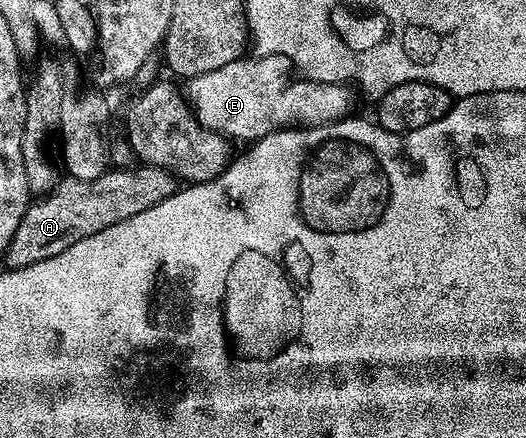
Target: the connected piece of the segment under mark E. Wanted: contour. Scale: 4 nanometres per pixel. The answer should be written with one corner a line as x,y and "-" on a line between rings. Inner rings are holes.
256,55
255,60
247,59
234,60
229,66
221,66
221,70
209,70
209,74
193,76
186,81
189,108
195,119
210,132
235,142
254,142
281,128
330,124
348,115
351,96
344,85
322,84
310,78
299,78
296,84
287,84
287,57

